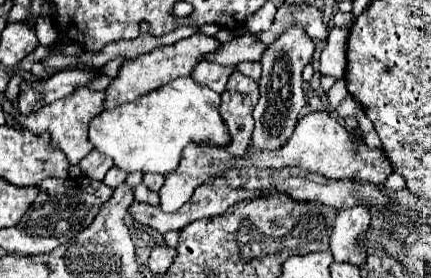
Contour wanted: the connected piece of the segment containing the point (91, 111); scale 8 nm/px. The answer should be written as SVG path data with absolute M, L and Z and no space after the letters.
M81 87L79 91L75 91L75 95L69 95L67 99L59 99L53 101L51 105L43 107L39 113L31 113L31 115L17 115L17 121L21 127L33 131L33 133L51 133L51 143L55 147L59 147L71 165L77 165L87 153L91 153L95 147L89 143L87 131L89 131L89 123L95 115L99 115L103 111L103 103L105 103L105 91L91 91L89 87Z

